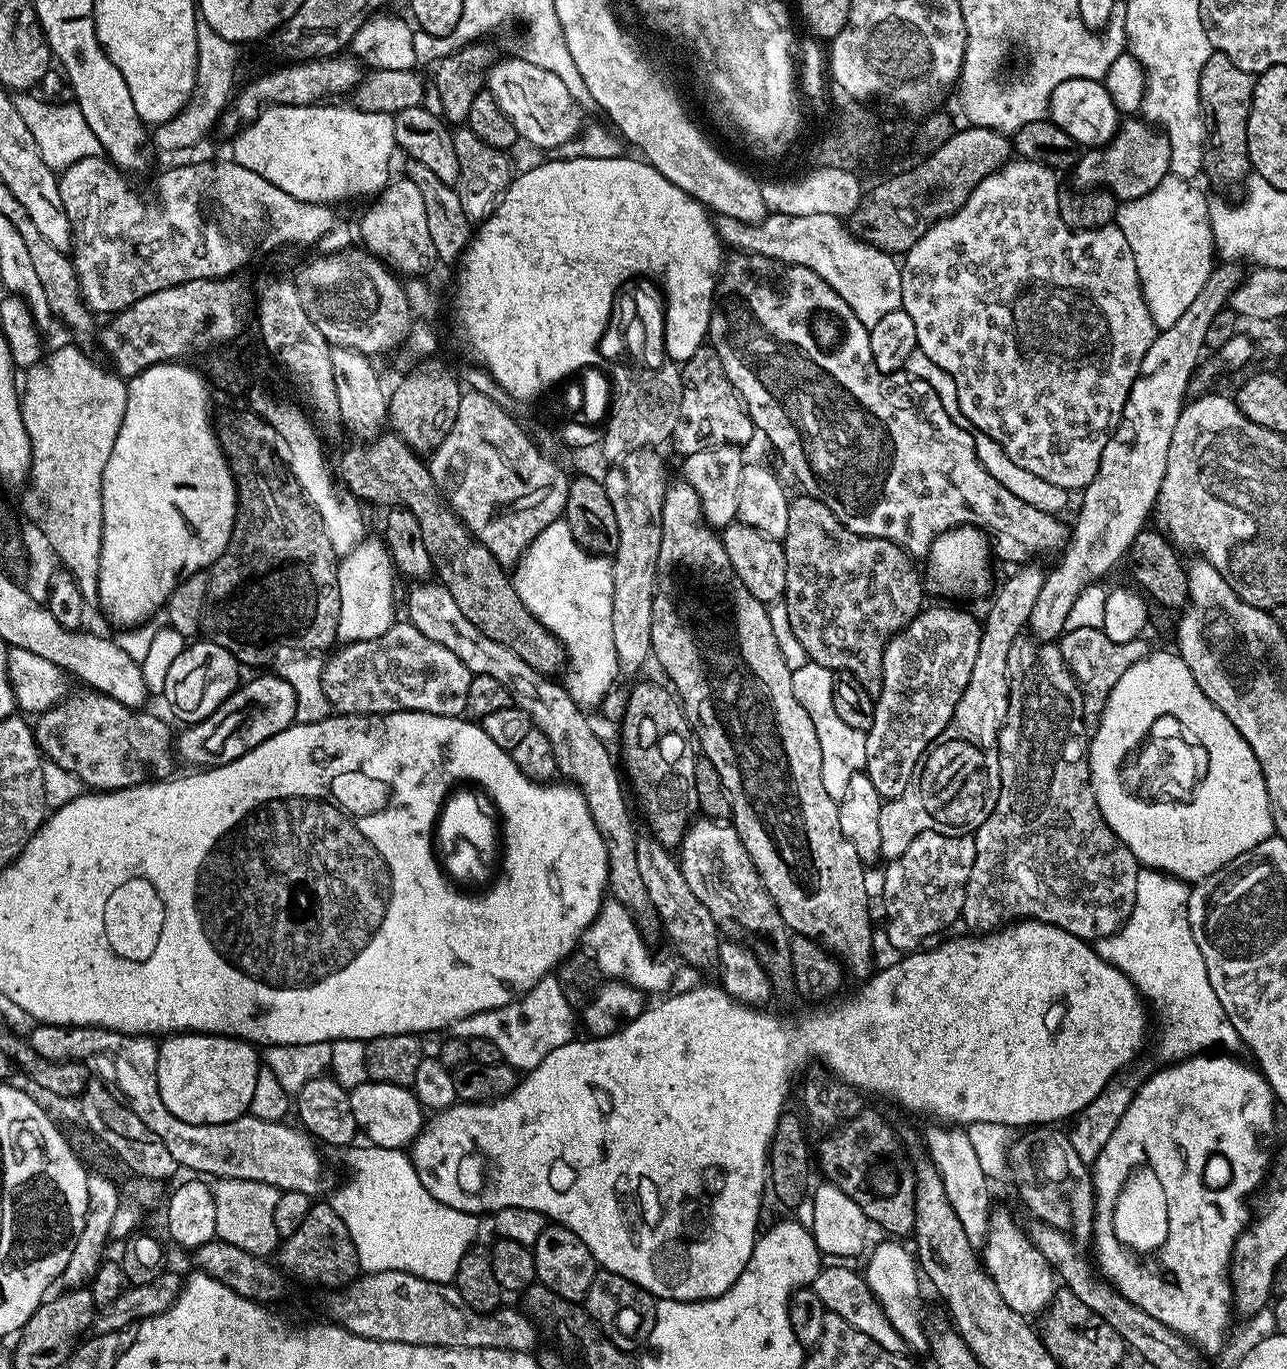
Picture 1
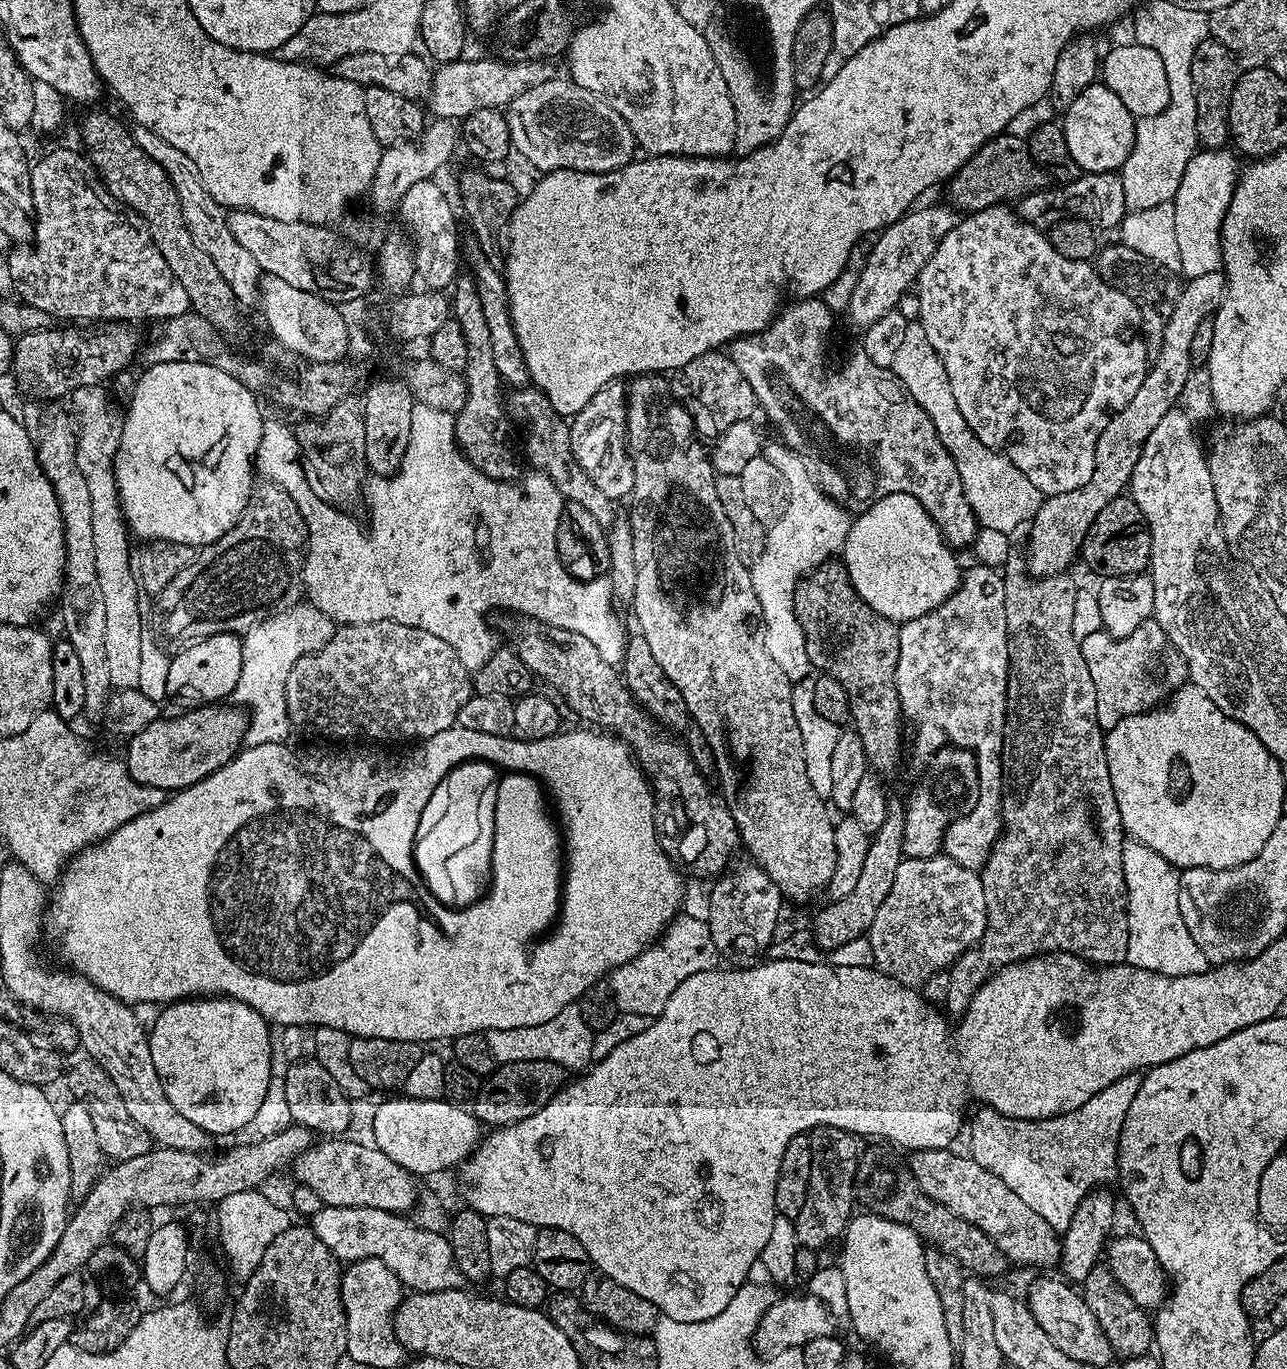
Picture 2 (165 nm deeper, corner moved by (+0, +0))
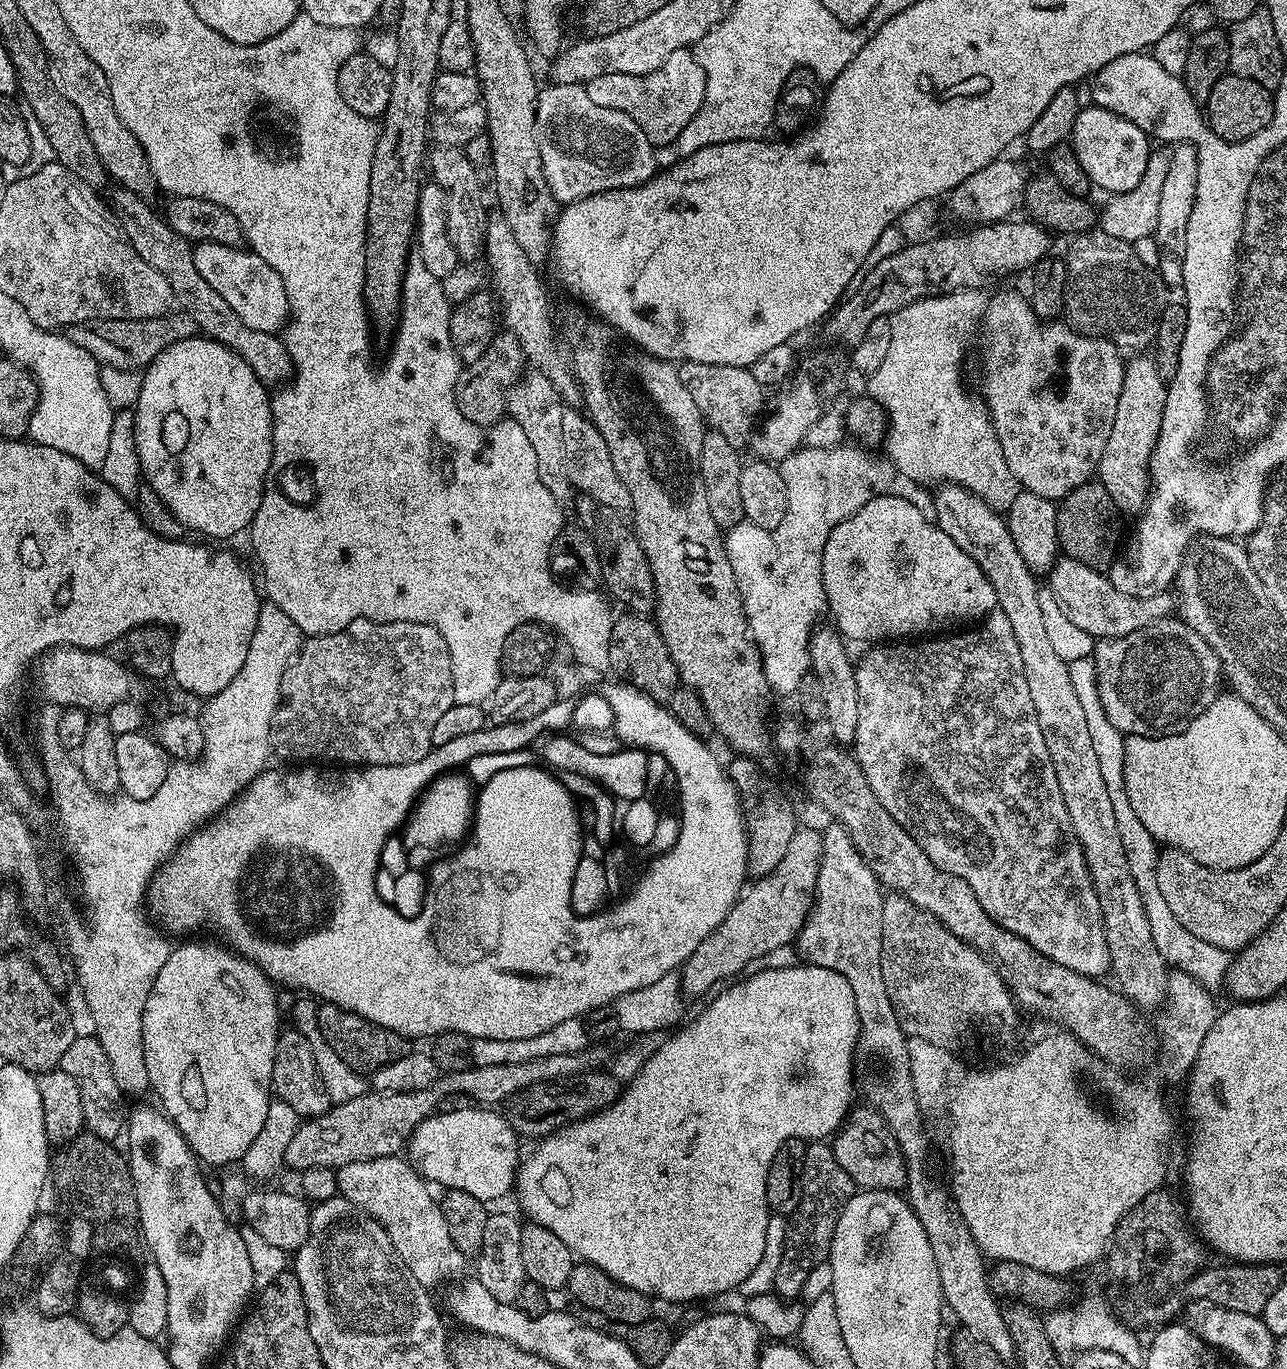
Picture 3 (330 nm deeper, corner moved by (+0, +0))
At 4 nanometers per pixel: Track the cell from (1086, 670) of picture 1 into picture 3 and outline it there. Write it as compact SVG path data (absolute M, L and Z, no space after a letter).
M1179 618L1159 620L1122 638L1096 640L1090 658L1094 662L1102 710L1106 710L1106 718L1110 718L1112 725L1125 737L1177 736L1196 713L1205 712L1222 692L1222 673L1214 650L1202 634Z

